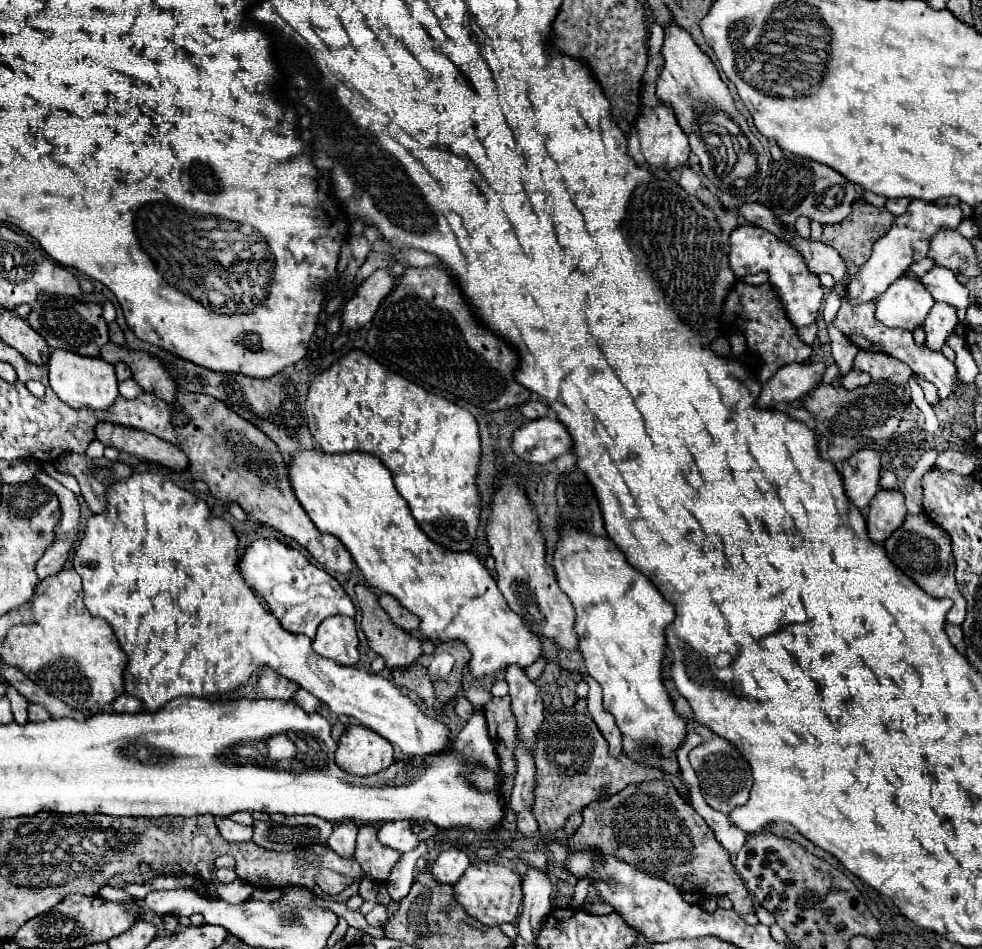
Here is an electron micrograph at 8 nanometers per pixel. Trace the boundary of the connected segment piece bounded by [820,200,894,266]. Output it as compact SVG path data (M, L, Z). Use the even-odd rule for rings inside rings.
M858 200L852 204L852 212L850 216L846 216L846 220L842 220L840 224L832 224L832 226L824 226L824 232L822 232L822 238L820 242L832 246L838 250L838 254L852 262L854 266L862 266L868 258L870 258L870 252L872 252L872 246L874 242L886 234L886 230L890 228L894 216L886 210L886 208L874 208L870 206L866 200Z

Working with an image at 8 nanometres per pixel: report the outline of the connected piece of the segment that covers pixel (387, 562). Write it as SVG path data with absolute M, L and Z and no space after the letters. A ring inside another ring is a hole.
M298 450L288 464L288 478L294 496L316 524L320 532L334 534L350 550L356 566L364 574L366 582L378 590L394 596L404 608L420 618L420 632L436 642L462 640L472 652L470 670L472 674L486 676L494 674L502 666L518 664L530 666L542 654L542 646L536 634L532 634L522 618L510 610L502 592L496 586L494 576L471 551L454 552L434 544L414 520L406 500L396 492L390 470L372 454L366 452L342 452L326 454L322 450Z

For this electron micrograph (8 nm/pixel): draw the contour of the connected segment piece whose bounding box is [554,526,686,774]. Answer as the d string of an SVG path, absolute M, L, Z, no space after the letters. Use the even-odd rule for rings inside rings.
M558 526L562 542L554 552L554 570L560 588L568 594L576 610L576 634L580 638L580 650L584 656L586 672L602 686L602 704L616 720L622 732L622 754L642 766L658 768L666 774L678 774L680 766L676 760L676 750L686 740L686 720L676 714L672 700L662 684L662 660L666 648L666 626L674 620L674 606L660 594L660 590L638 570L632 572L624 552L610 540L602 536L592 536L586 532L574 532L574 528ZM652 746L660 748L660 756L644 756L642 750Z

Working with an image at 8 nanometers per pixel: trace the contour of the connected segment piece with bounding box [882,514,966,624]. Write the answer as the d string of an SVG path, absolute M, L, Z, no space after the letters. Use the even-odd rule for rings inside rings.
M908 514L904 524L898 530L894 530L894 534L890 534L890 538L886 538L886 542L882 546L888 554L888 558L908 578L912 578L928 596L950 598L954 602L954 606L948 610L946 622L962 624L962 620L966 616L966 600L958 592L958 586L954 580L956 564L954 564L954 556L952 556L952 542L944 528L938 528L938 524L934 524L926 514L914 514L914 516Z

